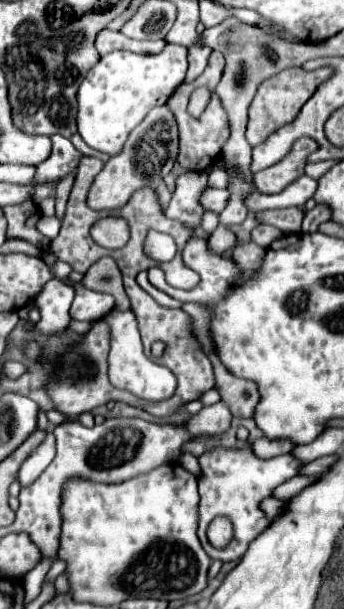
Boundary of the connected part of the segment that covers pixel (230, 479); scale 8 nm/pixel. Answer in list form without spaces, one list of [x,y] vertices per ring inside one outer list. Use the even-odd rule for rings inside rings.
[[[215,448],[211,452],[205,452],[199,458],[201,464],[201,478],[199,478],[199,540],[205,548],[205,552],[211,556],[211,560],[221,560],[221,562],[231,562],[239,560],[247,546],[267,528],[271,520],[265,518],[265,514],[257,508],[259,502],[267,496],[271,496],[271,490],[285,480],[293,478],[299,470],[299,462],[295,458],[287,456],[275,456],[269,460],[257,458],[253,450],[241,448],[241,450],[229,450],[229,448]],[[225,516],[233,524],[233,540],[225,548],[215,548],[207,540],[207,530],[213,518]]]

